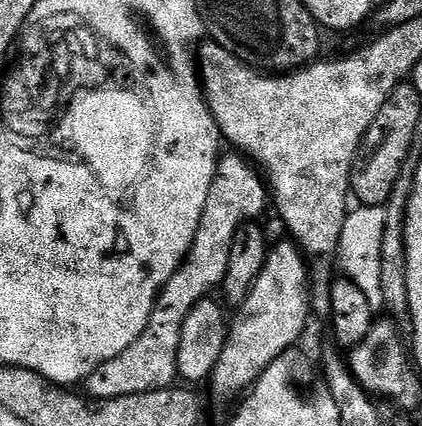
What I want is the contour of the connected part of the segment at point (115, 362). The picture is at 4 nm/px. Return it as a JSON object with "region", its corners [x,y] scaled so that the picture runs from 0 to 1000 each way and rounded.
{"region":[[[573,362],[531,364],[519,378],[519,399],[505,418],[505,437],[495,437],[495,465],[486,465],[486,493],[476,512],[476,531],[467,535],[467,549],[457,563],[453,594],[434,608],[434,620],[424,636],[400,653],[400,662],[377,683],[377,704],[367,711],[363,737],[325,803],[306,812],[277,840],[230,859],[220,878],[211,878],[201,894],[204,927],[220,939],[275,939],[306,925],[344,925],[346,920],[370,920],[374,911],[403,911],[417,899],[427,880],[422,864],[422,815],[429,812],[429,775],[438,758],[438,746],[448,744],[448,732],[481,702],[498,697],[509,676],[517,678],[533,653],[533,634],[543,634],[543,577],[552,577],[552,549],[573,526],[590,526],[616,514],[630,488],[637,488],[637,441],[618,411],[616,397],[588,369]]]}

